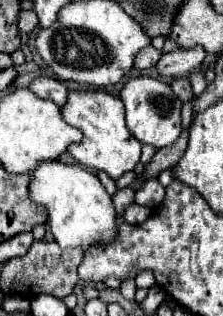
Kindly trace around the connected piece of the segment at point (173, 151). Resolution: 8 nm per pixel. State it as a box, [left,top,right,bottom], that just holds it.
[146,125,190,179]

